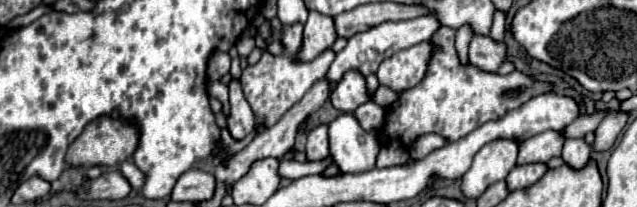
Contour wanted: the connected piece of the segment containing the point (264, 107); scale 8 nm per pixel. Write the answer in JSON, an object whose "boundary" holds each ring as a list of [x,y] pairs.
{"boundary":[[[258,33],[255,34],[255,42],[263,55],[261,55],[261,59],[255,65],[249,65],[243,71],[243,75],[241,75],[243,95],[249,101],[249,105],[253,109],[253,115],[255,115],[255,131],[251,131],[247,137],[238,141],[233,139],[227,128],[223,128],[221,130],[223,147],[227,147],[227,151],[231,155],[245,148],[253,140],[253,137],[257,135],[259,127],[263,127],[263,129],[273,127],[285,115],[285,111],[291,109],[311,89],[311,85],[315,81],[319,81],[319,79],[323,79],[327,75],[333,59],[335,59],[335,53],[329,49],[329,51],[323,51],[313,61],[297,61],[291,55],[271,55],[267,51],[266,41]]]}

